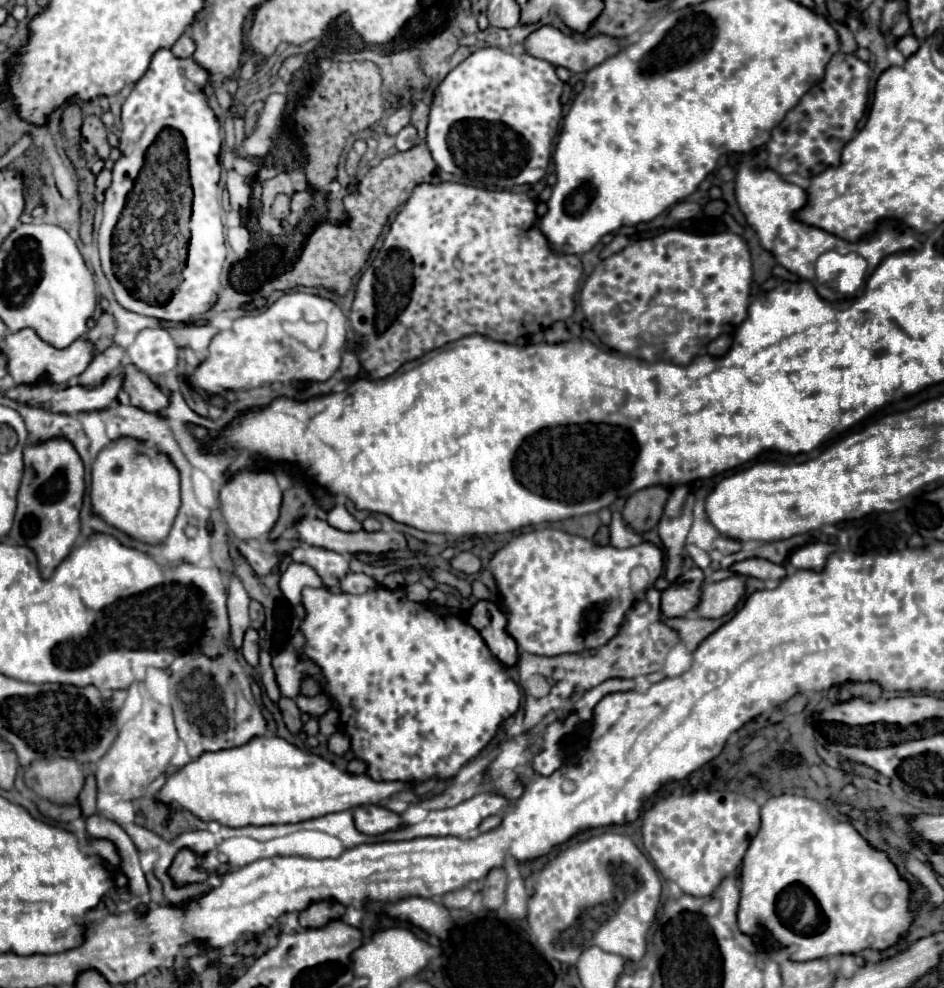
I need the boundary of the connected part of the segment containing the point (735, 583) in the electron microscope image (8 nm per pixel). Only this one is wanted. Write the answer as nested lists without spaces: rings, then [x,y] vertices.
[[[732,576],[714,584],[708,584],[702,590],[702,602],[696,608],[704,618],[720,618],[736,608],[744,596],[746,582],[740,576]]]

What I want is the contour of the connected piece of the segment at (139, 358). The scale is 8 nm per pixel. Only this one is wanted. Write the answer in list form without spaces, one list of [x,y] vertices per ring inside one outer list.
[[[164,328],[142,330],[126,350],[132,364],[148,376],[162,376],[176,368],[180,346]]]

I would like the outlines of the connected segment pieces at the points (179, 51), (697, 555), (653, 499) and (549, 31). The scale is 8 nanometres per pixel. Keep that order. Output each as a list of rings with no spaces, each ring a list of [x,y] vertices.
[[[188,32],[182,34],[182,36],[178,38],[178,42],[172,46],[172,52],[174,52],[176,56],[180,56],[180,58],[192,56],[194,50],[196,50],[196,44],[194,44],[194,40],[192,40],[192,36],[190,36]]]
[[[688,544],[688,554],[692,556],[692,560],[694,560],[702,570],[710,566],[710,556],[708,556],[708,552],[706,552],[706,550],[702,550],[702,548],[698,548],[698,546]]]
[[[650,486],[634,492],[624,506],[624,522],[636,532],[650,530],[658,524],[668,494],[666,486]]]
[[[546,24],[546,26],[540,26],[536,28],[534,32],[530,32],[524,40],[524,48],[530,56],[536,56],[536,58],[542,58],[542,60],[548,60],[550,64],[554,66],[562,66],[562,68],[568,68],[570,72],[588,72],[592,70],[594,66],[598,66],[600,62],[604,62],[606,58],[614,56],[622,46],[622,38],[616,38],[616,36],[606,36],[606,34],[596,34],[592,38],[584,38],[584,40],[578,40],[574,36],[568,36],[564,34],[562,30],[558,30],[556,26],[552,24]]]

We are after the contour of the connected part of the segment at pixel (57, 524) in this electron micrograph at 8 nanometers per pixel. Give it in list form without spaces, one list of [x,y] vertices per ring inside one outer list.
[[[58,436],[24,448],[24,476],[18,490],[18,508],[10,538],[16,544],[30,546],[34,550],[44,578],[52,576],[56,566],[72,552],[80,538],[84,490],[84,464],[70,440]]]

